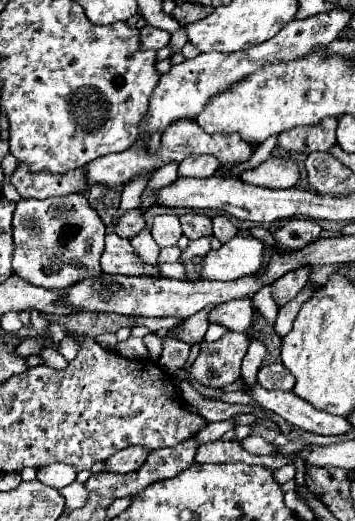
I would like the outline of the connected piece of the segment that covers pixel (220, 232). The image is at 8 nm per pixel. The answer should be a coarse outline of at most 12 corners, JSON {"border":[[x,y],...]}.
{"border":[[213,218],[213,236],[225,244],[237,236],[229,218]]}

